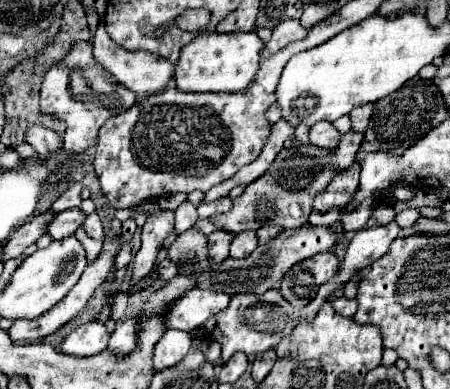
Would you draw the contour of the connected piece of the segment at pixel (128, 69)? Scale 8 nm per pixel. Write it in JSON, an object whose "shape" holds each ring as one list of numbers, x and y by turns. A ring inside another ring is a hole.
{"shape":[[104,22,98,24,98,30,94,34,94,56,120,84,124,84,128,90,142,94,142,96,162,92,168,86,168,82,174,78,174,72,176,72,176,64,172,64,170,60,164,60,164,58,144,52,144,50,128,52,128,50,116,46,116,42,108,36,108,32,104,28]]}

